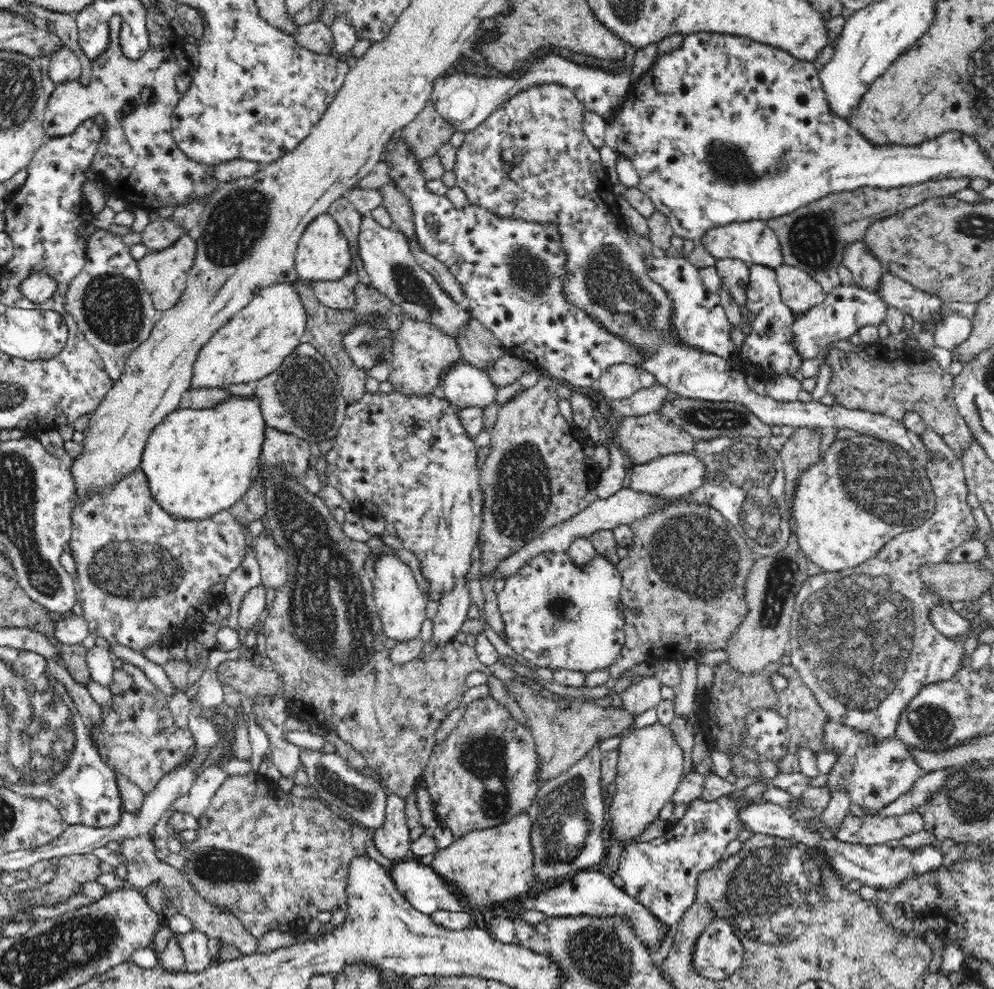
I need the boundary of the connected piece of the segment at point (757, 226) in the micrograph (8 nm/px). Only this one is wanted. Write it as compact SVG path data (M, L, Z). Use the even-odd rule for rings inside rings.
M767 221L731 222L709 230L701 238L701 242L716 260L735 258L744 261L748 265L757 264L774 270L776 267L784 265L779 237L767 225Z

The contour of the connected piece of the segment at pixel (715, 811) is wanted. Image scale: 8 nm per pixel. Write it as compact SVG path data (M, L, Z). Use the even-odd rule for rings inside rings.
M728 795L712 802L696 799L691 802L684 818L669 824L666 834L661 838L626 846L620 856L620 868L617 871L624 881L623 889L626 894L644 906L662 924L675 926L695 902L699 875L720 863L728 844L737 839L742 830L742 823L738 821L738 810L744 806L748 806L746 801L734 801Z

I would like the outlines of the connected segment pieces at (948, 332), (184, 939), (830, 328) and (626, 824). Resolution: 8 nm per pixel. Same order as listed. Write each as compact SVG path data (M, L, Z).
M952 312L943 318L933 336L936 345L950 351L958 344L962 344L970 336L970 332L972 332L971 320Z
M198 930L176 935L177 943L183 951L187 973L203 971L213 963L206 946L207 935Z
M841 284L820 304L804 313L797 314L792 324L792 337L794 337L796 351L804 360L814 359L834 342L850 338L864 326L878 326L884 323L889 308L889 304L884 302L877 291L868 291L856 284Z
M657 721L629 731L620 742L616 794L607 805L610 839L613 843L640 836L642 830L658 818L666 802L671 802L684 776L684 751L670 725Z

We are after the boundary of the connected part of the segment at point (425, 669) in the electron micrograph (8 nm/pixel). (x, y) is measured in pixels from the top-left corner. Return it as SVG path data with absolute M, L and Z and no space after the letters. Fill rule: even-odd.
M258 458L255 473L262 479L267 503L266 518L271 533L284 549L289 562L288 580L276 590L272 606L267 610L268 616L258 626L263 654L270 658L271 668L282 677L285 688L283 697L290 715L334 730L343 742L350 744L366 759L370 771L380 772L376 777L388 794L398 795L404 802L409 800L416 778L423 773L435 747L434 732L446 714L452 712L462 700L462 694L467 690L466 676L470 672L479 670L487 675L492 674L502 680L505 687L515 681L526 684L530 691L547 700L573 699L569 695L552 692L538 678L521 675L501 662L486 666L478 659L475 648L454 640L442 648L446 658L434 654L430 662L394 662L389 655L391 649L385 646L388 637L374 602L372 579L365 570L372 549L365 542L348 538L342 523L334 520L330 508L320 496L310 493L298 478L284 472L279 464L266 464L263 468Z

